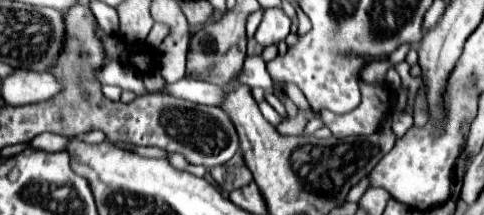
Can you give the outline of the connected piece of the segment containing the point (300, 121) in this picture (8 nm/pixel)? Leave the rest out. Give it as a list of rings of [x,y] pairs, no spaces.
[[[309,107],[307,111],[299,109],[297,117],[283,121],[283,123],[277,127],[277,131],[279,131],[279,133],[283,133],[283,135],[301,135],[301,133],[303,133],[303,129],[305,129],[305,125],[307,125],[313,117],[315,117],[315,113],[313,113],[313,109],[311,109],[311,107]]]

